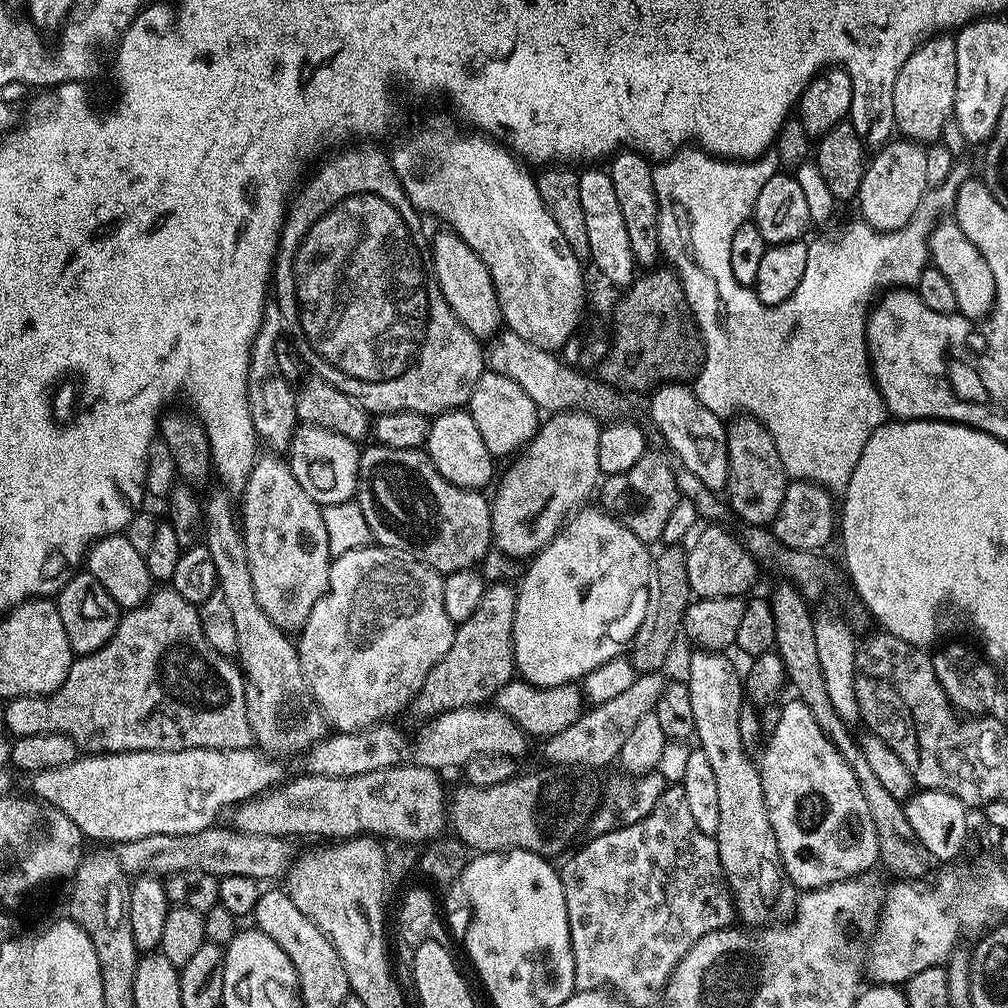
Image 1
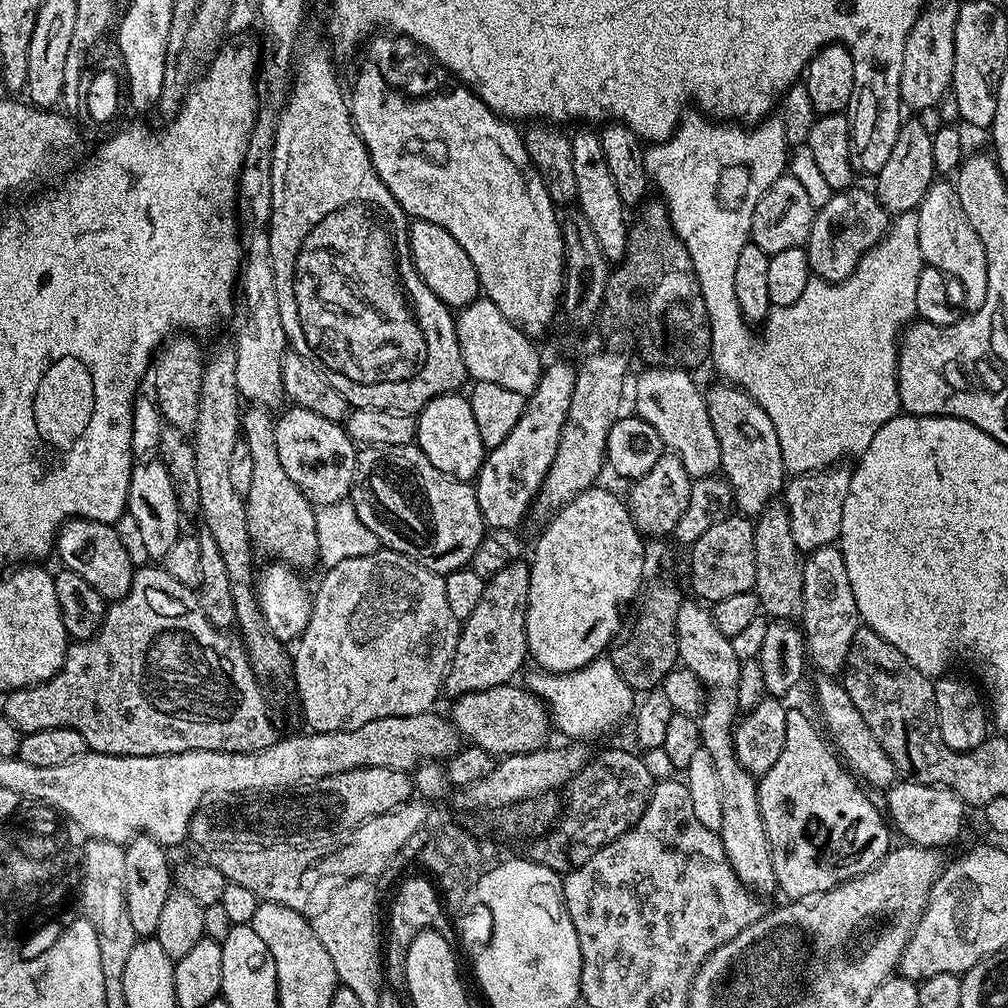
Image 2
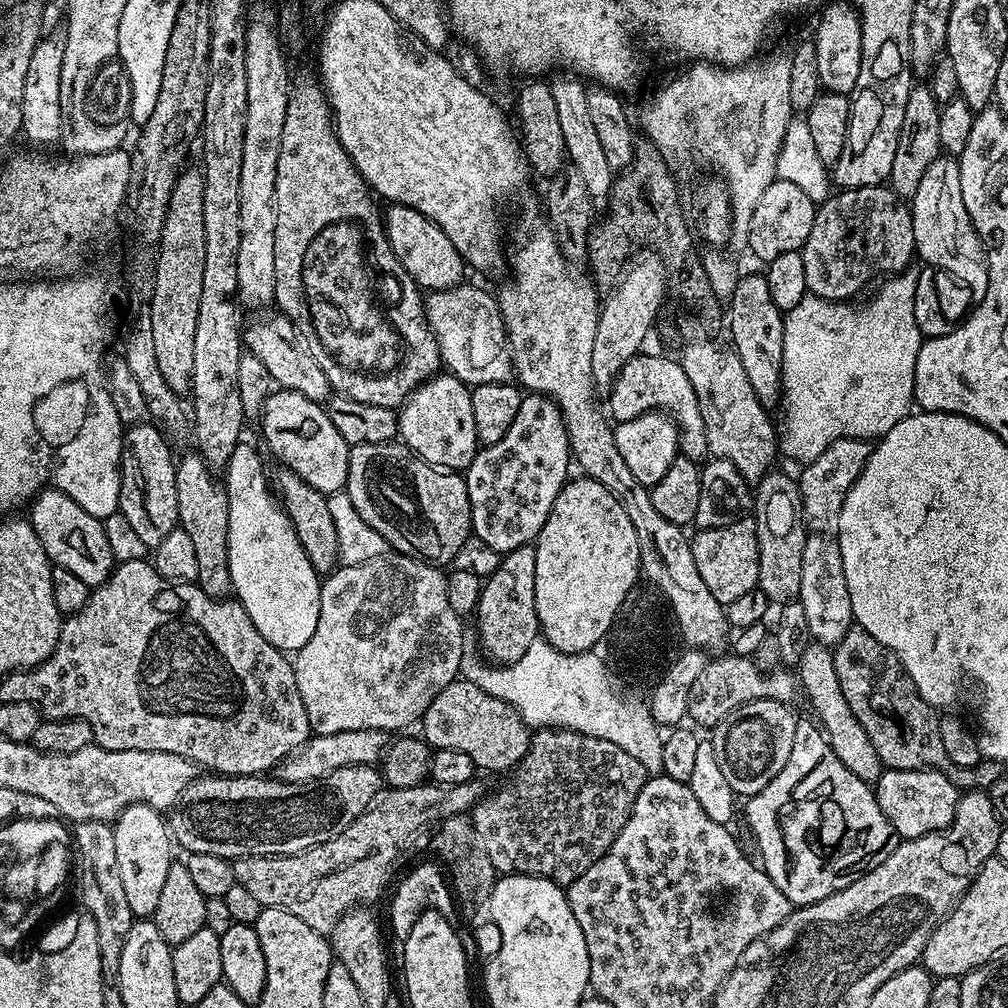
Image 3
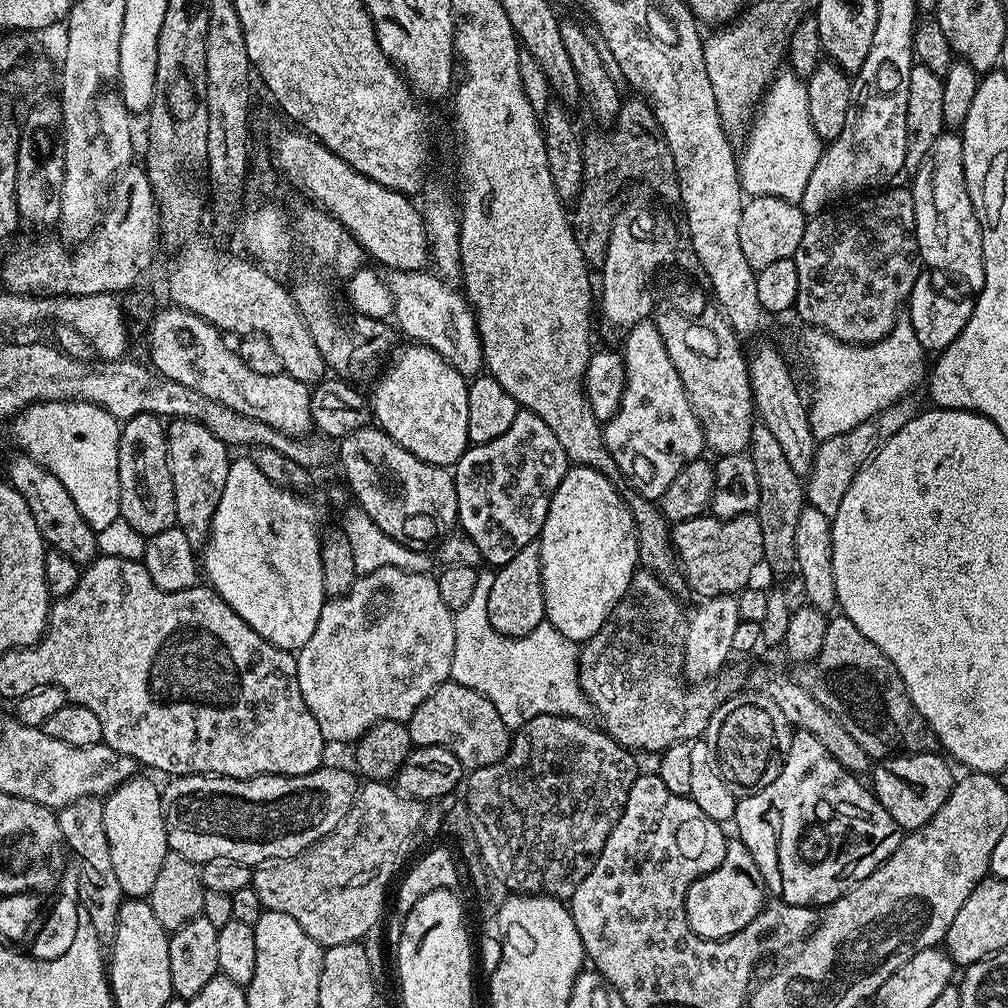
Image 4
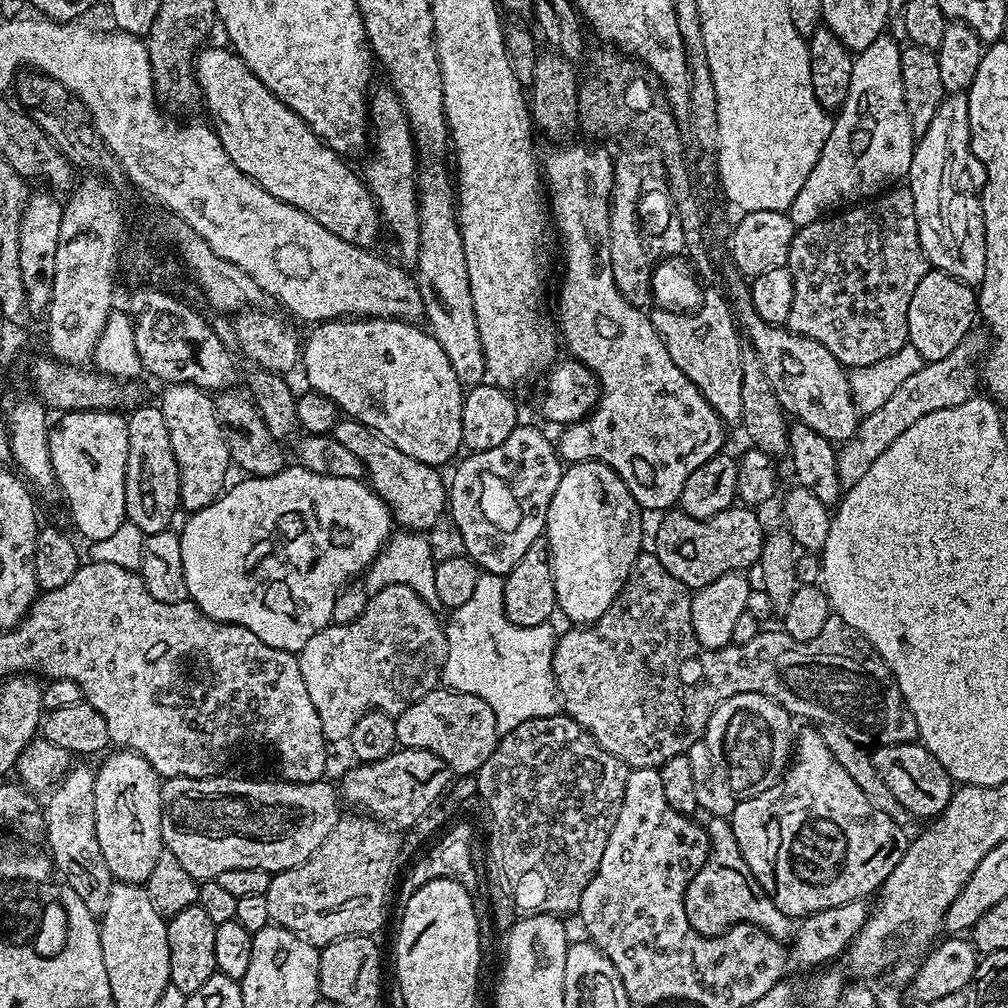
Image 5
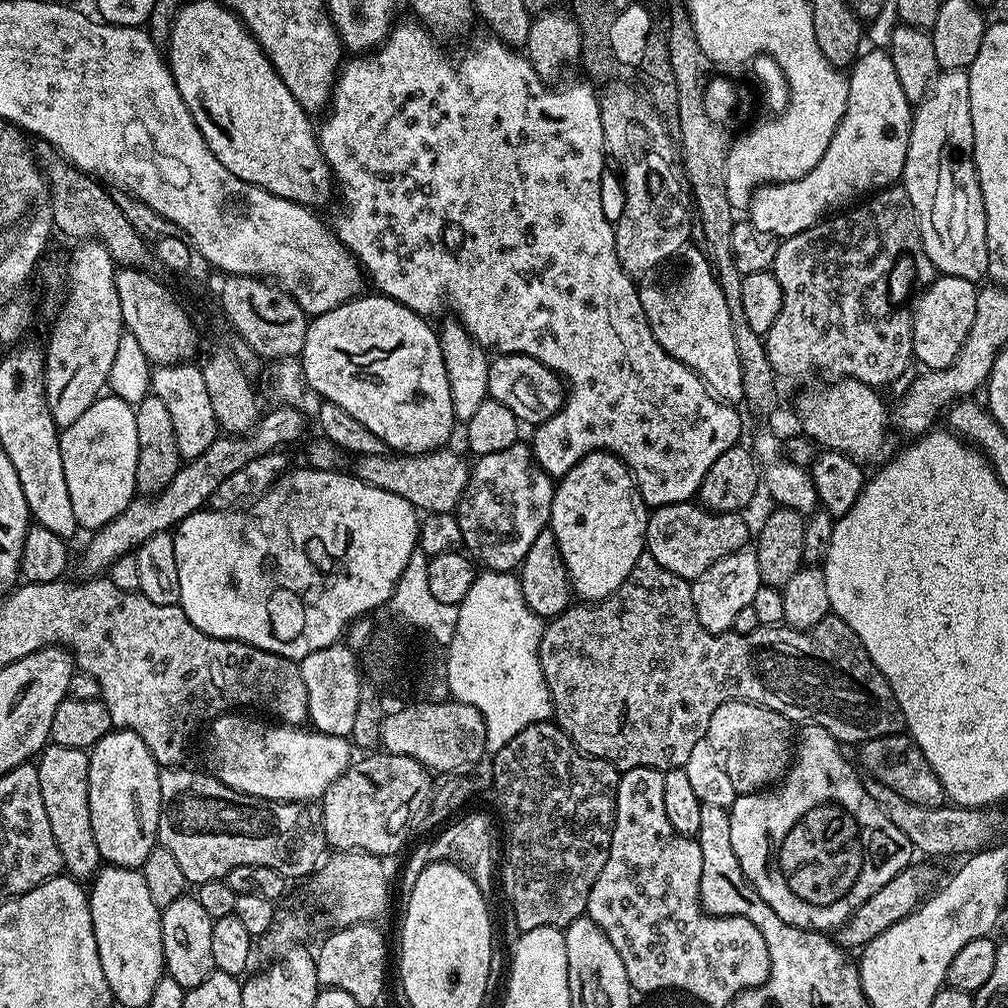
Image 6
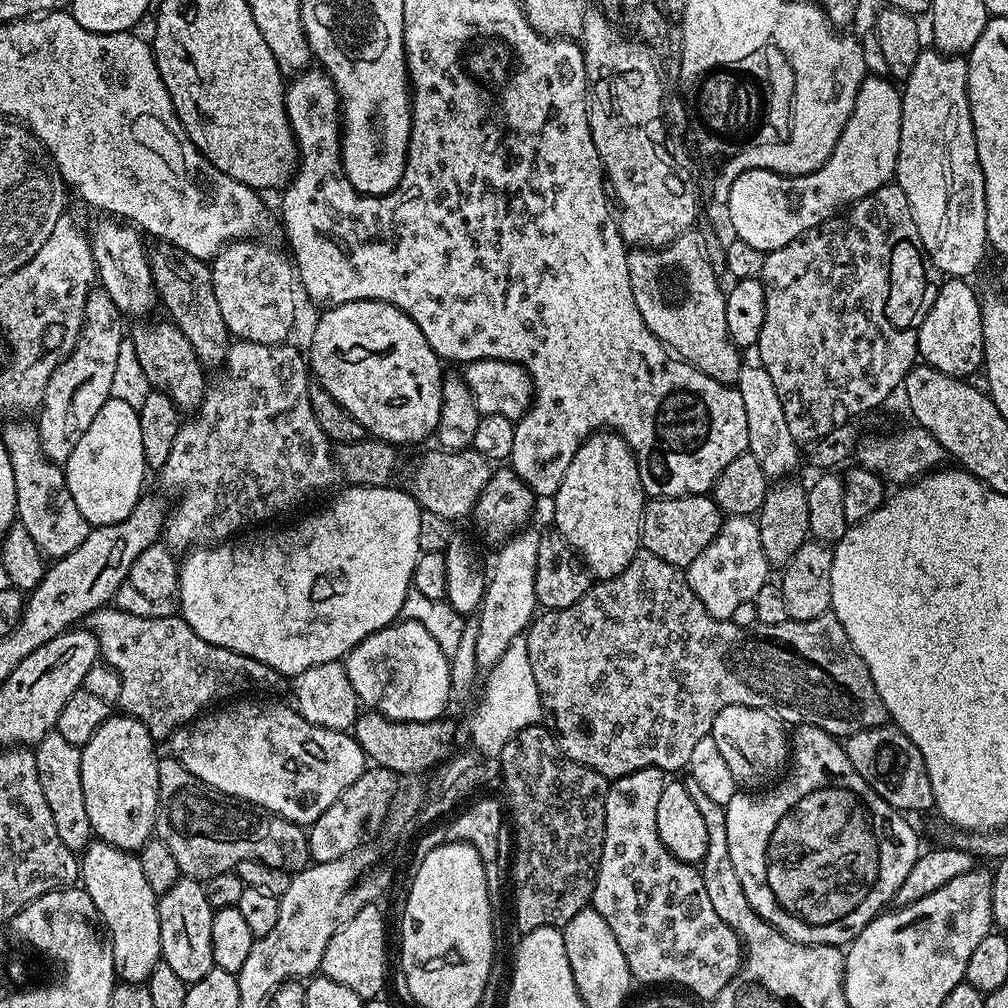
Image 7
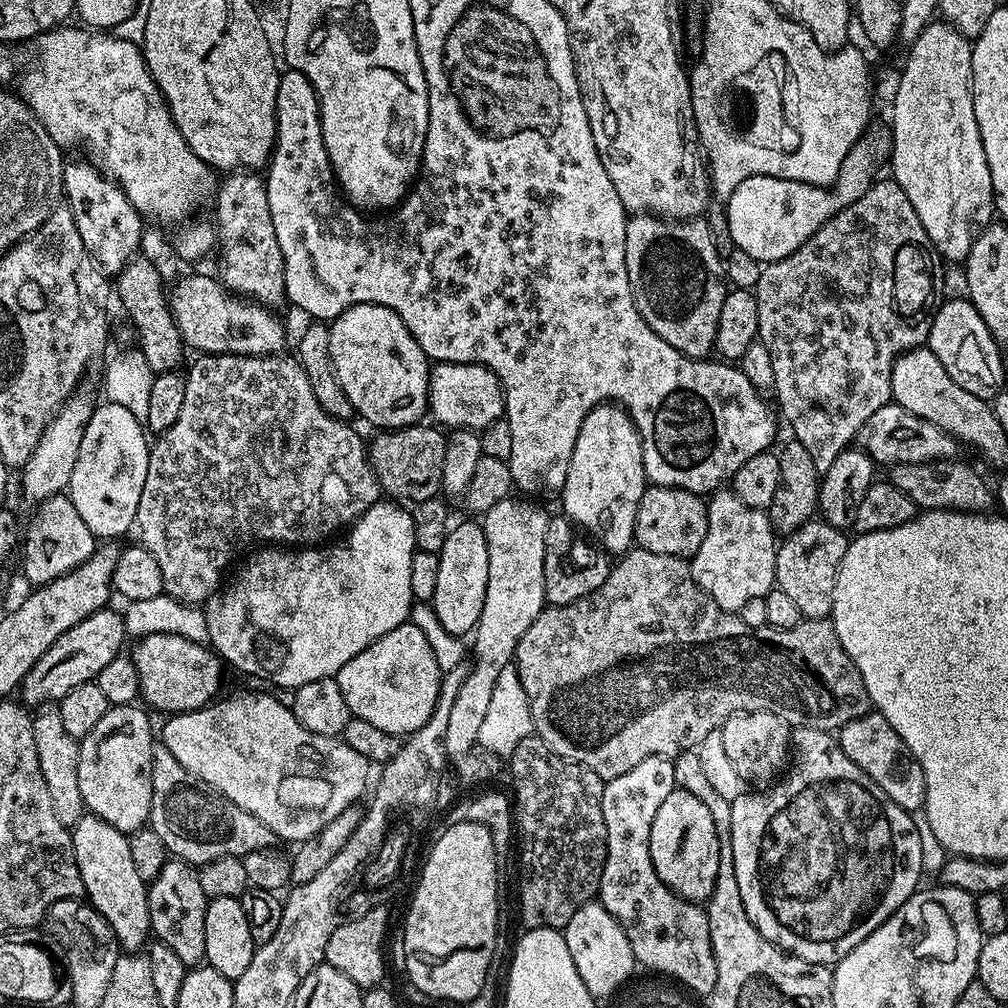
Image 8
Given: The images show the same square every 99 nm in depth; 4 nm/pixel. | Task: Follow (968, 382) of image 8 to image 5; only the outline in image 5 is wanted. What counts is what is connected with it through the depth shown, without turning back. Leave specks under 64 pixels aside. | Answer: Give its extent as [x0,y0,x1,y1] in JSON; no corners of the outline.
[908,270,978,361]

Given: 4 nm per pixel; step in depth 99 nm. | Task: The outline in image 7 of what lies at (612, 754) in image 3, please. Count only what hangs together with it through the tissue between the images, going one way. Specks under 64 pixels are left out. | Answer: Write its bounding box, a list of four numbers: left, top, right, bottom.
[498,724,609,934]

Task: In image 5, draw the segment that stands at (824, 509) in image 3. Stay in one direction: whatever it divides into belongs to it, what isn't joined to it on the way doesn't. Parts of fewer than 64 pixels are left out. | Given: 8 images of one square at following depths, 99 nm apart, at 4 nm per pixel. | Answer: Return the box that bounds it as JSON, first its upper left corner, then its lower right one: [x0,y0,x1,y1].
[836,331,986,490]

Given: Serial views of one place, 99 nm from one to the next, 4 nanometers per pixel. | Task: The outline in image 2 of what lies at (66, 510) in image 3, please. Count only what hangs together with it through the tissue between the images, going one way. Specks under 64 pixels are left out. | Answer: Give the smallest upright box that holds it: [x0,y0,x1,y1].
[54,518,134,601]

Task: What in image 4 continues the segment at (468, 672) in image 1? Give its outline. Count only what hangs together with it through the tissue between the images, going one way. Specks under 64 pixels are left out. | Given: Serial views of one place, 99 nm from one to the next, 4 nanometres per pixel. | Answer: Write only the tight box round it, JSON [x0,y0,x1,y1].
[488,542,545,636]

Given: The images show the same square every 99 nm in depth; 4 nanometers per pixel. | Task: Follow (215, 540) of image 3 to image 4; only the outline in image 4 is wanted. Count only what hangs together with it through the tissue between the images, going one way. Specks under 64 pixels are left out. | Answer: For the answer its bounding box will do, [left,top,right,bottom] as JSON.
[166,419,230,550]

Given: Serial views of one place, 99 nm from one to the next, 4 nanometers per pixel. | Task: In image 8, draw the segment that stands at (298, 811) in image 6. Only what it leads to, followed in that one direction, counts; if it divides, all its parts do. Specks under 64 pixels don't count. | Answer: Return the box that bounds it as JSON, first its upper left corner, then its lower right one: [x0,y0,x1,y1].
[150,746,274,866]

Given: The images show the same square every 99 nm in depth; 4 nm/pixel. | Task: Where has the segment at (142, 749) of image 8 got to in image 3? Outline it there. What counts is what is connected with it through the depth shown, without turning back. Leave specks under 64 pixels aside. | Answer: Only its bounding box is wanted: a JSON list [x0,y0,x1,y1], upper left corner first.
[114,804,174,918]

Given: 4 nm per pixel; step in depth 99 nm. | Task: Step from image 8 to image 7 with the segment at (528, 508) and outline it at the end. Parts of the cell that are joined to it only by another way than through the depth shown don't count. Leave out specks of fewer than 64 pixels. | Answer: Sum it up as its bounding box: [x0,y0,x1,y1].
[475,528,540,670]

